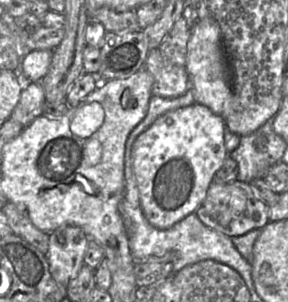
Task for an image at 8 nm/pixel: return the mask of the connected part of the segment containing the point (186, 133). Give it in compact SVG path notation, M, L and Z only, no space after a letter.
M203 104L177 108L159 116L132 145L133 172L139 189L140 204L148 222L158 229L168 229L186 216L195 213L205 199L216 172L228 156L225 146L225 123Z

